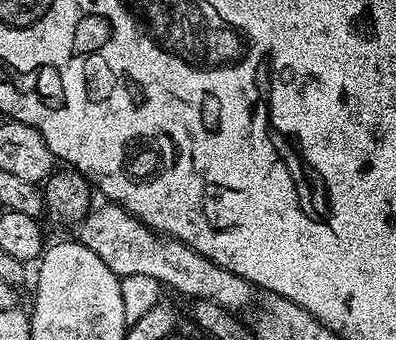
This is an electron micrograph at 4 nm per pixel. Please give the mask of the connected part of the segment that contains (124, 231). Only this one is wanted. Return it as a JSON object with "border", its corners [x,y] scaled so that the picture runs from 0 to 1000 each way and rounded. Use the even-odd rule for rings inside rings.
{"border":[[[260,597],[250,612],[232,612],[189,674],[192,706],[225,726],[301,818],[374,809],[407,838],[427,838],[472,868],[477,879],[543,888],[591,921],[614,915],[604,909],[619,906],[639,879],[641,841],[614,815],[568,797],[472,718],[394,685],[303,603]]]}

